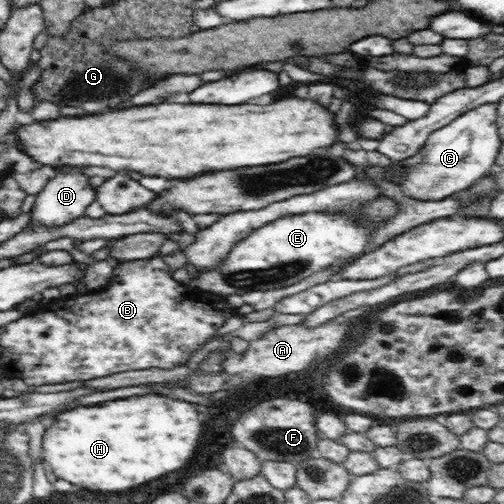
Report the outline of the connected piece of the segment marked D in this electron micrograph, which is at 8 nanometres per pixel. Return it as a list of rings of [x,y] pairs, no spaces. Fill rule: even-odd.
[[[79,170],[56,174],[38,192],[31,208],[31,222],[44,226],[62,226],[84,216],[87,206],[96,200],[97,189]]]

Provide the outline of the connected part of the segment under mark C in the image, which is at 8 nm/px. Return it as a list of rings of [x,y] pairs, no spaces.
[[[496,102],[468,110],[448,126],[428,134],[425,146],[415,156],[386,166],[387,177],[400,186],[408,198],[418,201],[439,201],[469,189],[494,169],[501,146],[496,122]]]

